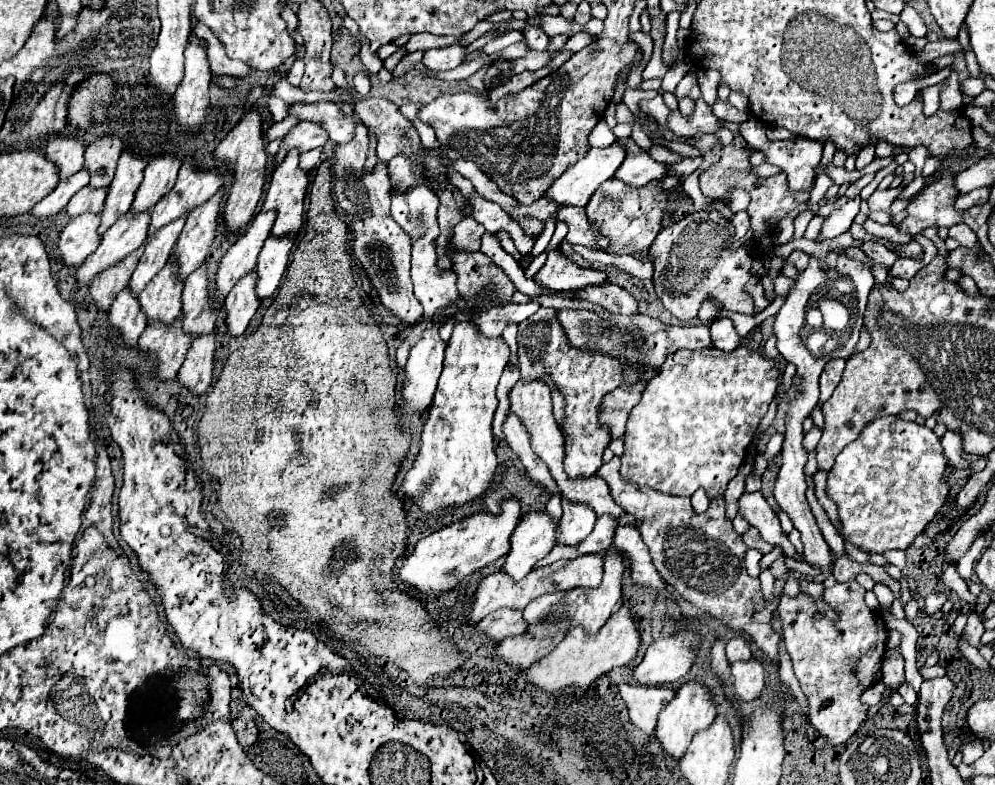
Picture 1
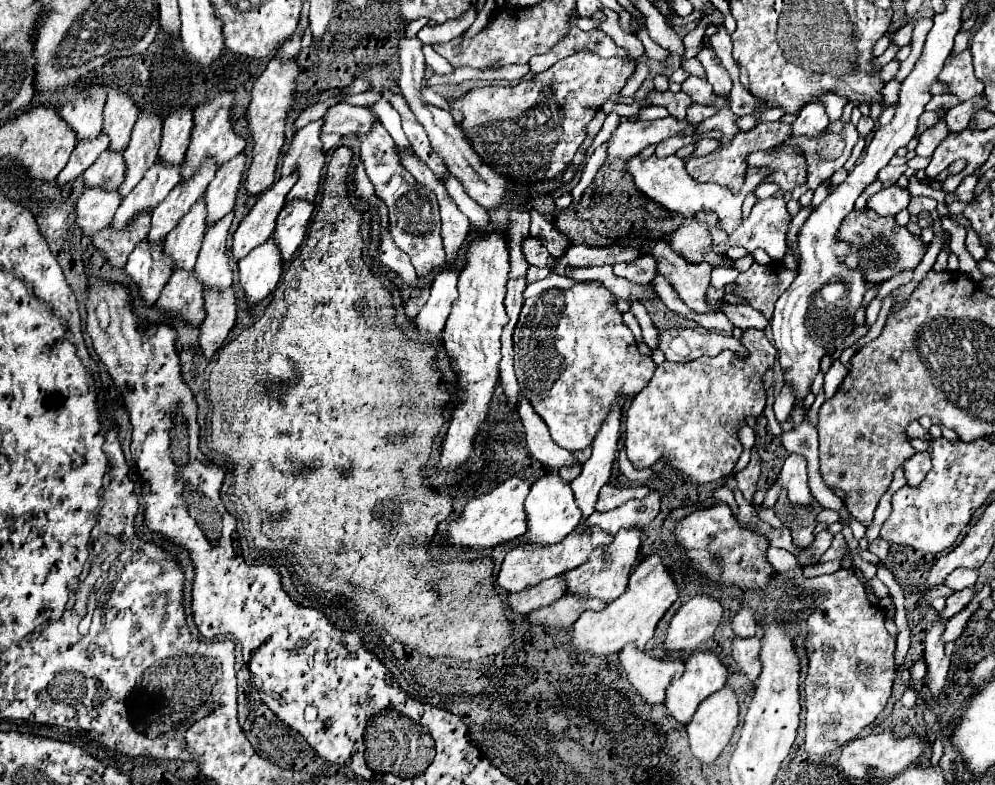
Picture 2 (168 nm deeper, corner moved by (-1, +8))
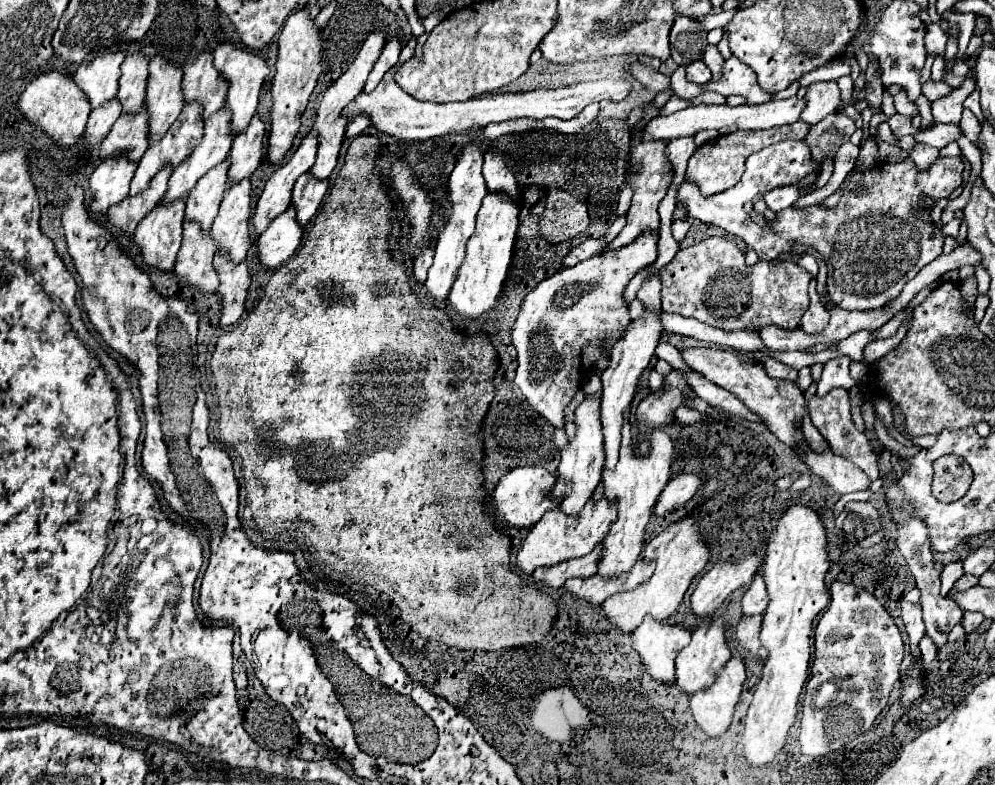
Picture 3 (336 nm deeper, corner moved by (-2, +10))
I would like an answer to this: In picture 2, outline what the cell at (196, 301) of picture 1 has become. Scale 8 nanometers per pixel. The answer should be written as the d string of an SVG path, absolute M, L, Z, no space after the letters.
M234 211L218 219L204 235L204 243L196 261L198 279L212 289L222 289L232 285L232 269L228 259L228 231L234 219Z

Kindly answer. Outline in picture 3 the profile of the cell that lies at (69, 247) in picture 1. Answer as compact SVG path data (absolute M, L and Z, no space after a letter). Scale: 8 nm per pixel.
M111 157L105 159L91 175L89 187L91 187L91 213L101 215L107 213L109 207L123 201L129 193L131 179L135 175L137 165L127 161L125 157Z

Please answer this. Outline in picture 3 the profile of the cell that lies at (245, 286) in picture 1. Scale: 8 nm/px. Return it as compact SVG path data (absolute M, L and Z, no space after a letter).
M289 207L285 213L273 219L267 231L259 237L257 241L259 263L265 269L281 267L297 251L301 237L303 237L303 231L295 221L293 207Z

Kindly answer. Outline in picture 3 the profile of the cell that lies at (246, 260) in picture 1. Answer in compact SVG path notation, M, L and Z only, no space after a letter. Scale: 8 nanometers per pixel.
M311 131L307 137L303 137L299 149L295 155L279 167L265 183L265 189L257 201L255 215L253 215L253 225L255 225L255 235L261 237L267 229L267 225L279 217L289 205L291 205L291 189L293 183L299 175L311 169L315 163L315 153L317 153L317 133Z

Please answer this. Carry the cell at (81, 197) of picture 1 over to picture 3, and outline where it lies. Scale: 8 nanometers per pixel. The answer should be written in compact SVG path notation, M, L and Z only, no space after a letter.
M141 109L135 117L121 115L115 121L107 139L99 147L99 159L125 153L127 159L139 163L145 149L147 149L147 113L145 109Z

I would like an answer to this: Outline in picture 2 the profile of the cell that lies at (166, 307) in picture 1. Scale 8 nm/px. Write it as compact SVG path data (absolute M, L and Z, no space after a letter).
M198 199L178 225L166 235L166 253L174 259L174 269L192 269L206 233L206 203Z

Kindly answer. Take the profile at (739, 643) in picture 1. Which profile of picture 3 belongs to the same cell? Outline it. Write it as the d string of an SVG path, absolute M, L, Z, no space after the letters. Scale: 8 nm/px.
M757 573L753 577L753 583L749 585L743 601L741 601L741 611L743 617L753 617L753 615L763 615L767 609L769 597L767 597L767 589L765 589L765 581L761 577L761 573Z

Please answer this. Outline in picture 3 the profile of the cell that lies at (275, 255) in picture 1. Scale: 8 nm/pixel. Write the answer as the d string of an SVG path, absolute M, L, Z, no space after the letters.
M305 173L295 181L295 187L291 193L291 205L295 207L297 223L301 229L305 229L313 219L313 215L317 213L327 187L329 187L327 181L315 179L311 173Z

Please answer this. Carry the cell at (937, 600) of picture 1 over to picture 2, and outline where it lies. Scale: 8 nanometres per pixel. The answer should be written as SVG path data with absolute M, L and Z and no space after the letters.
M958 567L954 569L948 579L946 579L946 585L952 587L954 591L960 591L964 587L972 587L978 579L978 569L964 569L964 567Z

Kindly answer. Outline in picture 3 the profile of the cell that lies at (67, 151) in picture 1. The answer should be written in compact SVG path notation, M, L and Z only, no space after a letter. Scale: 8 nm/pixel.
M93 53L77 67L73 81L87 97L91 109L97 109L97 105L115 97L123 59L123 53Z

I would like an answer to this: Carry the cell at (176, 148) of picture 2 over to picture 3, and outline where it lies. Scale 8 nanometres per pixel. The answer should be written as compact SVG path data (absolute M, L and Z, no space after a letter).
M199 55L185 65L181 93L185 103L199 101L203 105L203 121L223 107L227 85L223 83L223 77L219 77L219 71L213 67L213 55Z

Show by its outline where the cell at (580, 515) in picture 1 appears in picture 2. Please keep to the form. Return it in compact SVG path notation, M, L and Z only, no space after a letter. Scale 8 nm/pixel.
M620 395L612 403L612 407L608 411L608 417L604 419L600 431L594 437L592 457L584 463L584 469L582 469L580 477L576 477L572 481L576 503L578 503L584 519L590 517L590 513L594 513L598 491L600 491L602 485L608 483L610 473L612 473L612 465L614 465L614 461L618 457L620 417L622 417L624 403L626 403L624 395Z

